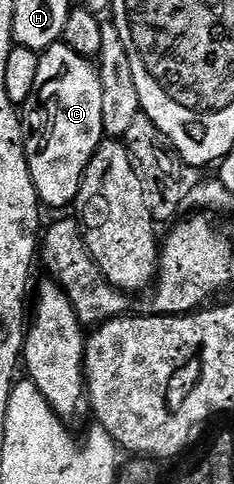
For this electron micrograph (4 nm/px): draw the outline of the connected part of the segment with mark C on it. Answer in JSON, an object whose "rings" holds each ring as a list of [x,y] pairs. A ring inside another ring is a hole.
{"rings":[[[57,44],[40,54],[33,95],[44,101],[48,135],[28,155],[36,195],[48,206],[75,203],[86,168],[106,135],[102,124],[102,84],[97,67],[69,46]]]}

